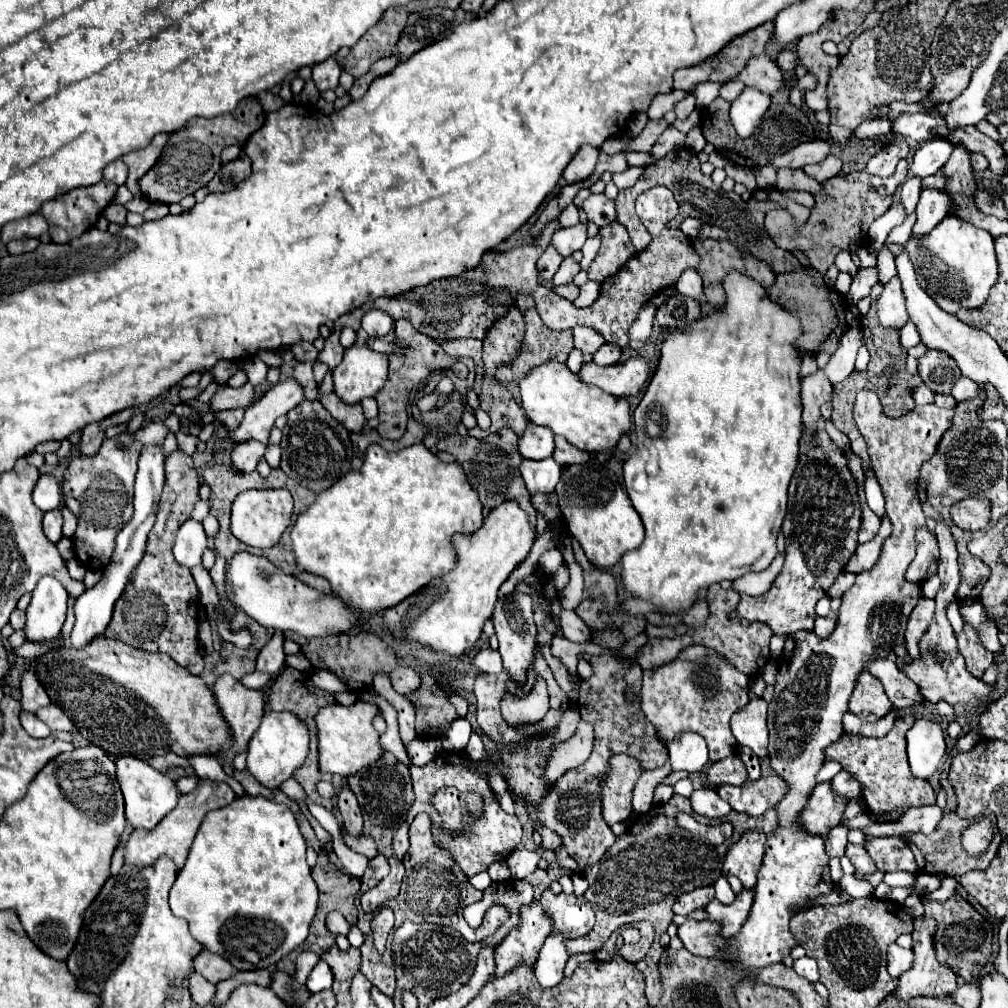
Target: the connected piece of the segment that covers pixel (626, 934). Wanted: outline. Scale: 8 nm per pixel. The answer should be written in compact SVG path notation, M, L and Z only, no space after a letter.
M633 927L621 930L617 938L617 948L620 948L624 943L637 943L639 941L639 931Z

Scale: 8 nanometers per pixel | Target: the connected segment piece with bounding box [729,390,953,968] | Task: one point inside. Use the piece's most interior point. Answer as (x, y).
(815, 680)

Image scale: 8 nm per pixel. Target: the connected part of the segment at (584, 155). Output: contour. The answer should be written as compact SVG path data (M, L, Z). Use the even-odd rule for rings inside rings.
M581 146L577 150L577 154L573 156L573 160L567 164L567 168L563 170L563 178L567 184L573 184L573 182L579 182L579 180L585 180L593 168L595 168L595 160L599 156L599 150L593 148L593 146Z

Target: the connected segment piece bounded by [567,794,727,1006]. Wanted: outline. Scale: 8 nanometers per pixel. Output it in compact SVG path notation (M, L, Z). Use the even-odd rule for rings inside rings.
M673 794L673 798L665 804L653 804L653 808L645 816L637 818L639 822L631 824L627 832L617 838L617 842L603 854L599 864L593 864L591 868L587 868L587 872L583 872L589 882L585 898L591 902L593 910L597 910L597 922L587 936L567 942L569 954L597 952L603 942L623 924L641 920L651 922L655 928L655 942L649 948L647 956L636 963L637 969L643 972L647 982L645 996L649 1006L659 1004L663 996L661 976L657 968L663 952L659 936L673 920L671 906L679 898L679 894L713 884L721 876L723 858L727 850L727 844L711 846L705 844L699 836L679 828L675 824L675 814L681 810L689 812L689 800L679 794Z

